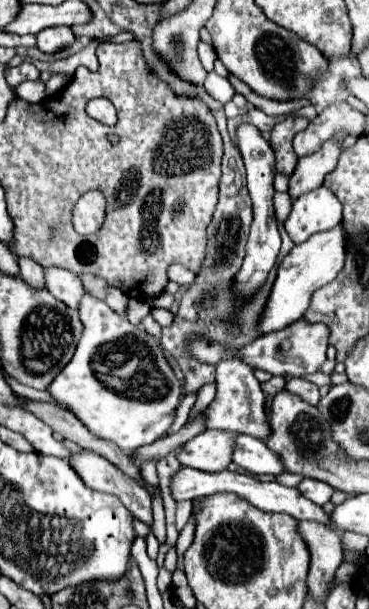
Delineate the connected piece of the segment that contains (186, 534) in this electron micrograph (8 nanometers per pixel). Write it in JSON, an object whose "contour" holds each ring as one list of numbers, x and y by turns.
{"contour":[[195,511,191,513,191,517,183,530,179,533,179,537,176,542,176,552,177,552,177,568,184,570,183,555,185,551,191,545,194,538,194,529,195,529]]}

